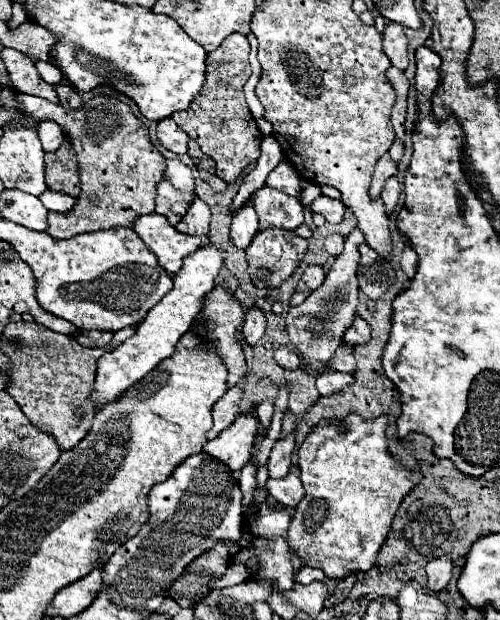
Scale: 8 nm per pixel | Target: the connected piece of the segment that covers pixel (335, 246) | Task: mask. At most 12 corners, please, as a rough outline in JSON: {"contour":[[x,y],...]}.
{"contour":[[328,235],[324,247],[330,255],[340,255],[344,237]]}

